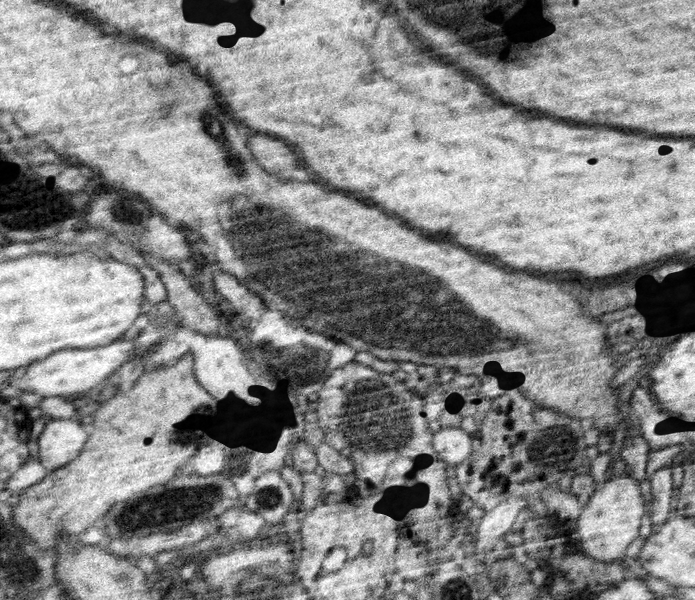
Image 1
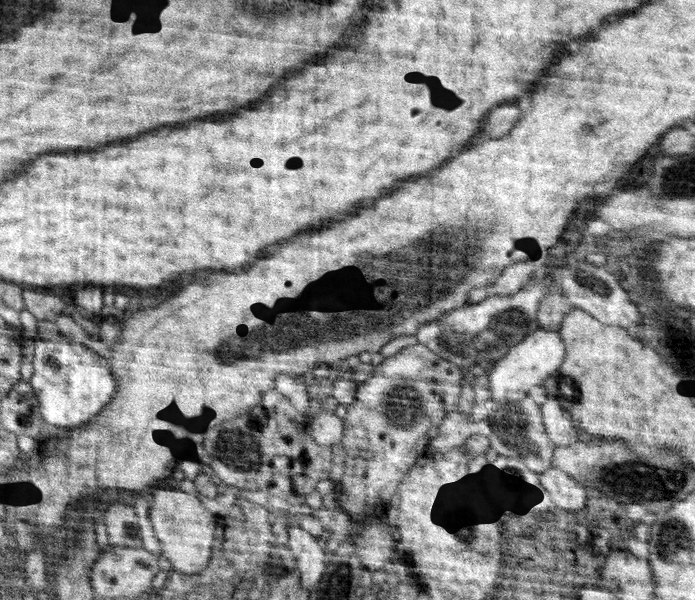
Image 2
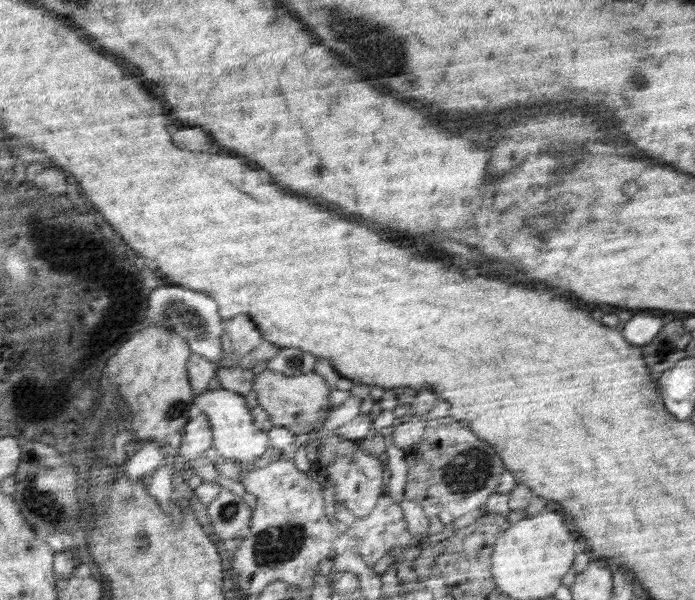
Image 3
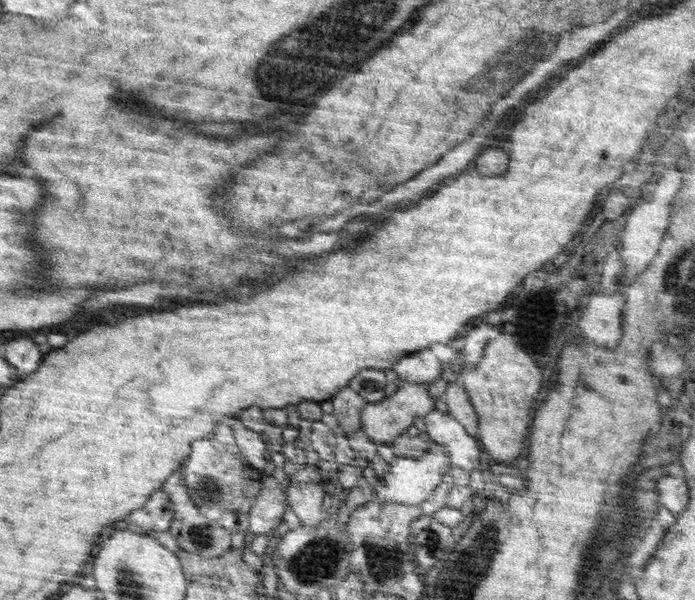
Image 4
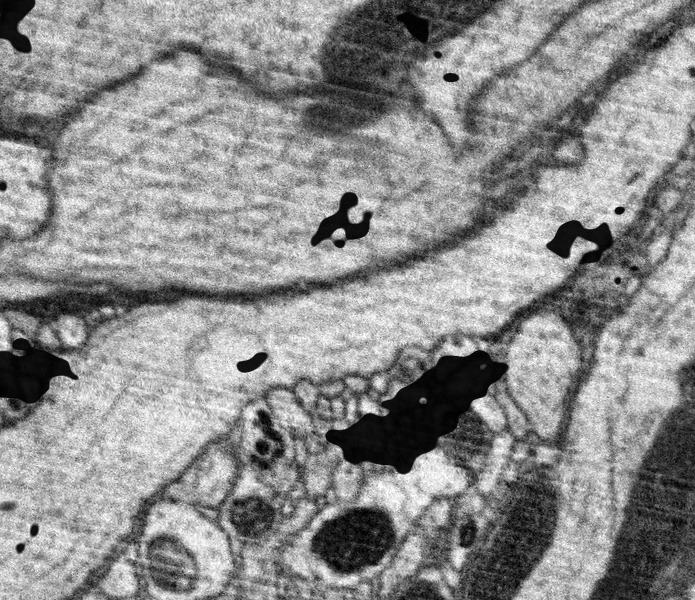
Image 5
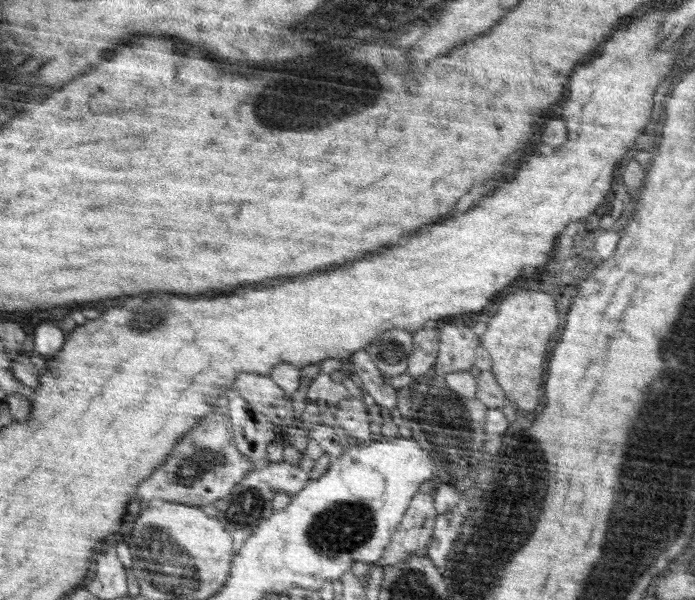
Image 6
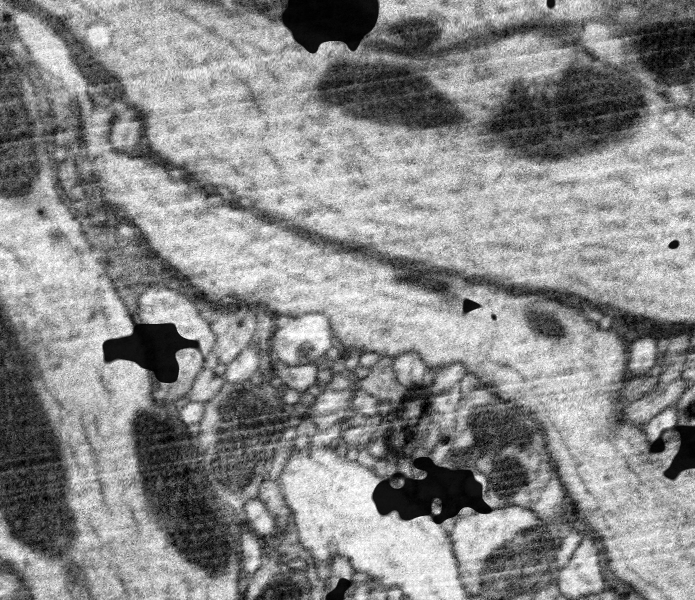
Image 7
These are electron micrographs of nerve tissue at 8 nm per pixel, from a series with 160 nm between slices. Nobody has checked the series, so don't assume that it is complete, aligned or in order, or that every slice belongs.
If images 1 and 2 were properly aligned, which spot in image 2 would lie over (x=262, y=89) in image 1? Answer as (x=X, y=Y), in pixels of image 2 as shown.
(x=482, y=68)

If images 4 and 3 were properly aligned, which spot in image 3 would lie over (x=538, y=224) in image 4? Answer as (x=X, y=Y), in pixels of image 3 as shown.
(x=131, y=197)

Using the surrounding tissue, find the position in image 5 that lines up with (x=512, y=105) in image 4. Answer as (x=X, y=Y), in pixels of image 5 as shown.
(x=571, y=96)

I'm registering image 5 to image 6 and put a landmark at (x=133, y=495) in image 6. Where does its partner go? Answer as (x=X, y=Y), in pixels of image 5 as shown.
(x=149, y=494)

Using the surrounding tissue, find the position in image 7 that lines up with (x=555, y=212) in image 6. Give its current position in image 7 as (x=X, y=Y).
(x=139, y=212)

